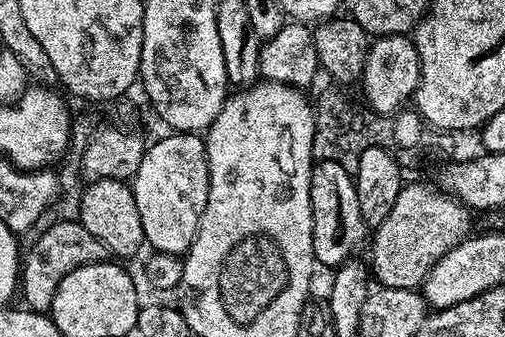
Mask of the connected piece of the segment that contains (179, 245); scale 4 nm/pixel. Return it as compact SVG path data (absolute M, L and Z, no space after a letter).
M175 131L163 140L151 143L132 177L136 210L140 210L140 226L144 226L145 243L155 252L182 256L194 241L204 206L208 202L210 171L206 142L193 132Z

